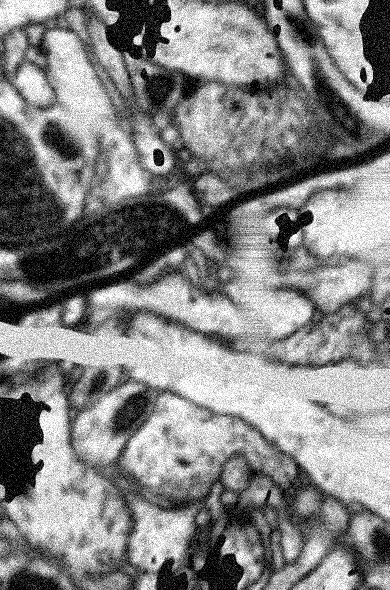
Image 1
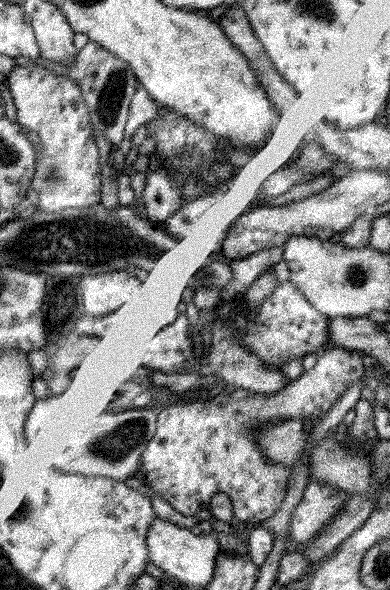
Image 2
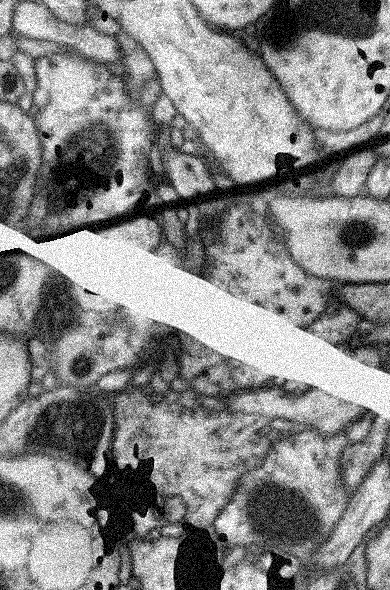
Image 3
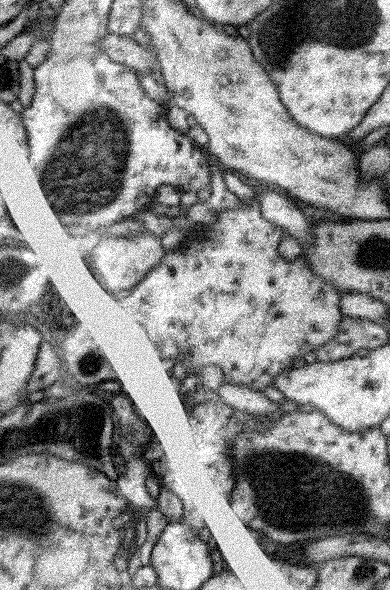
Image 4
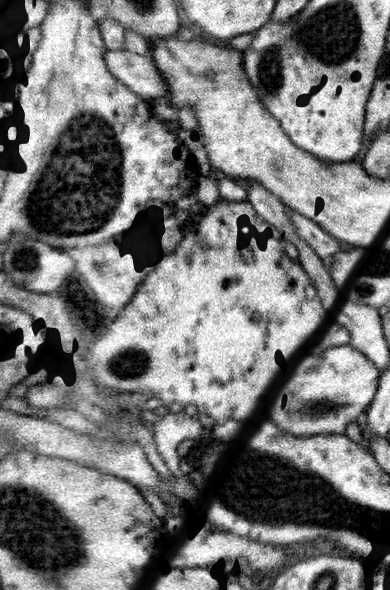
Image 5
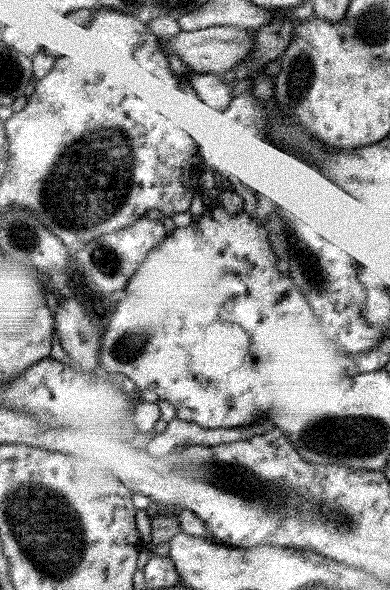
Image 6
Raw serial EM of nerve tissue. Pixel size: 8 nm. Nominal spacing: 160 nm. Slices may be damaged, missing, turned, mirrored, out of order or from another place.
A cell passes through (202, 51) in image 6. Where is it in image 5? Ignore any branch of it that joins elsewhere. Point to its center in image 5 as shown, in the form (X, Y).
(138, 73)

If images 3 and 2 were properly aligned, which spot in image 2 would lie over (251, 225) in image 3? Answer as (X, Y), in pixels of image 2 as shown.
(268, 258)

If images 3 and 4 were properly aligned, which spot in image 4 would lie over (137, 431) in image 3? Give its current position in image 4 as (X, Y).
(139, 428)

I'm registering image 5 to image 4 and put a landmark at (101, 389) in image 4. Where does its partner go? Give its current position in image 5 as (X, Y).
(137, 402)

